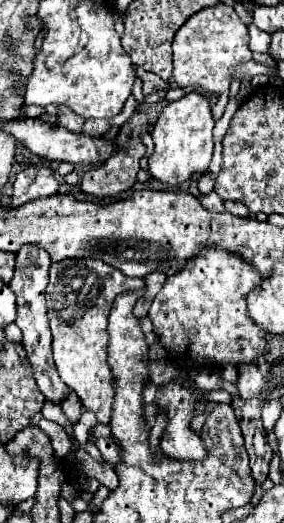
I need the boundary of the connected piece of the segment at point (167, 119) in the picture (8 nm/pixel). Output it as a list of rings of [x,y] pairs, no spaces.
[[[188,92],[180,100],[170,102],[162,110],[152,130],[154,152],[148,158],[150,174],[158,178],[160,182],[176,186],[186,180],[192,180],[194,174],[206,172],[212,160],[212,150],[214,150],[212,128],[214,128],[214,118],[212,118],[208,100],[202,94]]]

